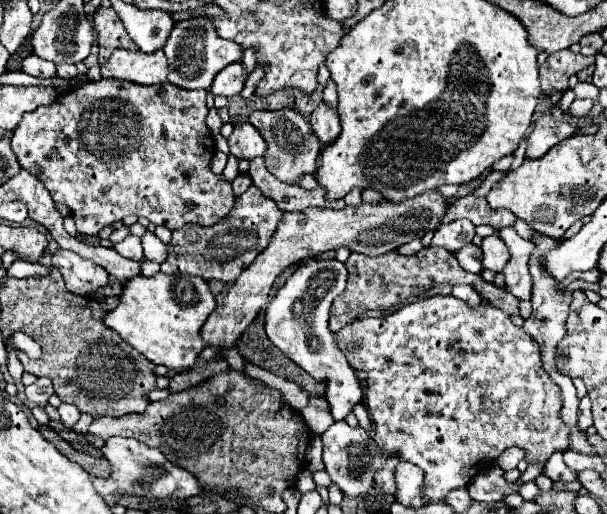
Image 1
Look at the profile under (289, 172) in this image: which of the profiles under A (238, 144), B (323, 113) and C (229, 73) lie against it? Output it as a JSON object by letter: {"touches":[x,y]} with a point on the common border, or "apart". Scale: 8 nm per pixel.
{"A":{"touches":[260,135]},"B":{"touches":[314,134]},"C":"apart"}

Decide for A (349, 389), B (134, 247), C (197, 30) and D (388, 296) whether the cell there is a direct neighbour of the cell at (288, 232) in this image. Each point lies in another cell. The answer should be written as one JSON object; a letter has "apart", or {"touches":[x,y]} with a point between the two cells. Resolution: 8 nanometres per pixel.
{"A":{"touches":[306,258]},"B":"apart","C":"apart","D":{"touches":[372,256]}}

